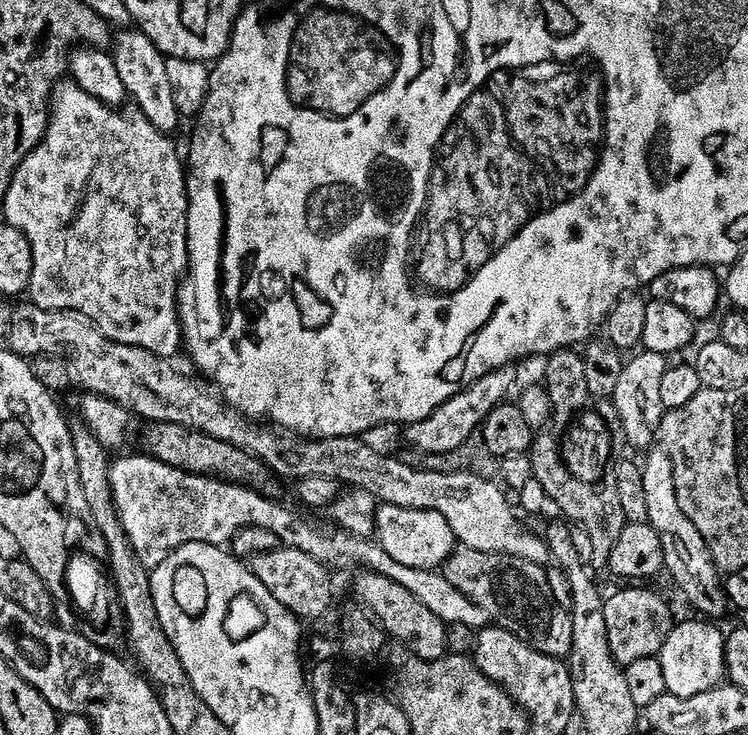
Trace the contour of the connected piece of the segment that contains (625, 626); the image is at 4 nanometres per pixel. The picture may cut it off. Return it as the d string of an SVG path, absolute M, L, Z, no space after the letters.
M620 586L617 592L608 592L604 602L606 614L606 642L610 642L610 654L623 666L637 658L657 655L670 634L674 617L668 604L648 586Z

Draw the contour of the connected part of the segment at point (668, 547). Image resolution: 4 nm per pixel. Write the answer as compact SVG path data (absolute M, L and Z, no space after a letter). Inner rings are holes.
M653 446L643 453L644 460L640 464L642 474L642 491L646 498L646 514L648 524L658 534L662 542L664 568L672 575L680 592L697 608L704 618L716 618L729 607L724 597L724 586L721 573L717 572L714 562L708 553L702 534L694 527L694 522L682 514L682 506L678 506L678 494L674 494L674 466L670 462L670 454L662 446Z

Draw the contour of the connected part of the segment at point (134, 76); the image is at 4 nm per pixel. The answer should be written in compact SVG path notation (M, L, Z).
M128 26L117 31L110 44L110 55L118 74L122 77L122 86L130 97L131 103L160 132L175 133L176 123L182 120L180 111L174 106L174 94L170 94L170 81L166 74L164 53L159 52L150 42L145 32Z

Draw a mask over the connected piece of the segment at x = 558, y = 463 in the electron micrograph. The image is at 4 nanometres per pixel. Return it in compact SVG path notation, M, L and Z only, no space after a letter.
M544 426L532 438L530 449L532 457L532 479L542 482L542 490L550 494L556 503L557 509L562 513L565 521L579 525L586 530L587 537L591 539L592 555L588 561L589 567L598 572L608 567L610 550L614 542L618 542L618 534L627 524L625 514L622 512L622 501L618 499L618 490L610 482L582 482L574 478L572 471L564 465L564 458L560 455L561 429Z

